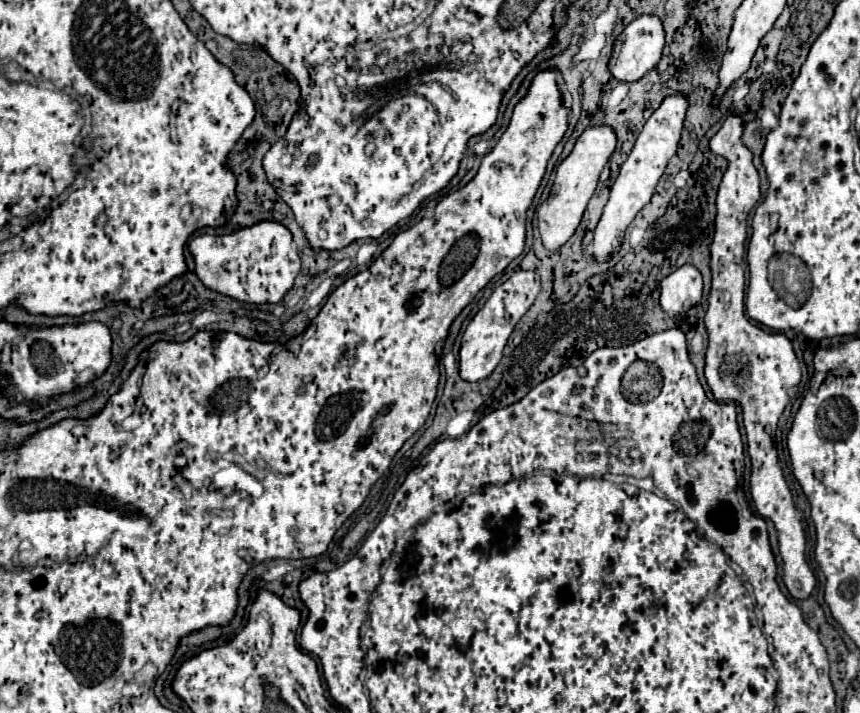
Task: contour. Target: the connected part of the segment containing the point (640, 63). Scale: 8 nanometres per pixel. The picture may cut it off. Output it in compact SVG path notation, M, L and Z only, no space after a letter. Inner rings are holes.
M646 14L638 16L634 22L630 22L622 30L622 34L616 36L614 52L612 52L608 68L616 80L636 82L658 64L658 60L662 56L662 48L664 48L664 30L662 30L660 18L658 16L646 16Z

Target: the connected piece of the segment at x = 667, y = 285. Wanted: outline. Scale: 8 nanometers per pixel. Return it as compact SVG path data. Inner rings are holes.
M682 266L660 282L660 306L670 316L688 312L702 298L702 276L694 266Z

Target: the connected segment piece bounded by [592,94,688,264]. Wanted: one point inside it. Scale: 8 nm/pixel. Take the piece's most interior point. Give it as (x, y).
(656, 144)

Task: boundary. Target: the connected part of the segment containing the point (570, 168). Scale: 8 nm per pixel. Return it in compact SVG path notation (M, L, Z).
M594 124L580 134L574 150L568 154L568 158L564 158L560 162L560 166L556 170L552 194L538 208L538 230L540 230L542 242L548 250L558 250L576 232L576 228L582 220L582 214L586 210L586 204L596 190L598 176L600 176L604 164L608 162L610 154L614 152L614 148L616 148L616 136L614 136L612 128L608 128L604 124Z

